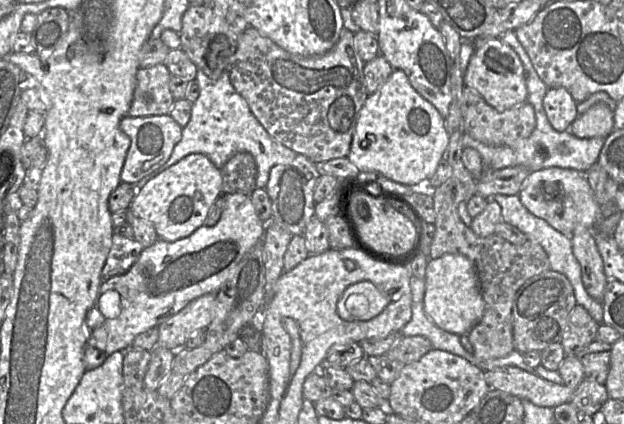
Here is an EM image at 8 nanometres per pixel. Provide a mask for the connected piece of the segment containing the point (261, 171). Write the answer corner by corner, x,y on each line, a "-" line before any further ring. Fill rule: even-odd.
197,69
195,82
199,87
199,96
192,104
191,118
182,129
181,140
174,146
170,158
164,165
134,186
142,188
149,180
191,153
206,155
218,169
221,169
236,153
248,152
254,157
257,165
256,187
265,188
272,167
290,163
298,154
267,133
250,110
247,101
234,89
228,71
223,71
217,79
211,79
201,69

